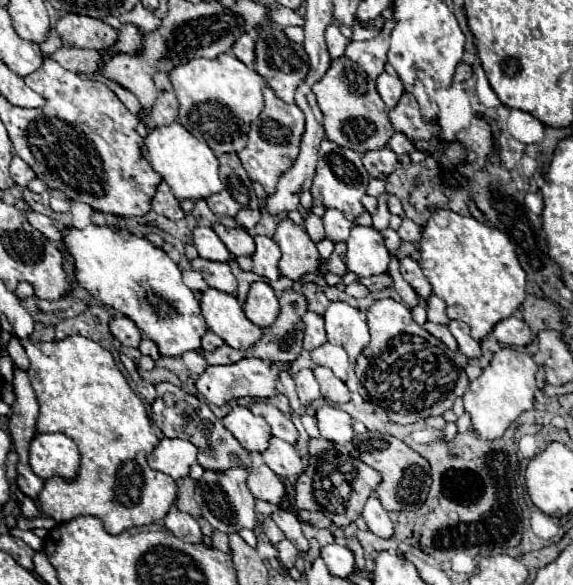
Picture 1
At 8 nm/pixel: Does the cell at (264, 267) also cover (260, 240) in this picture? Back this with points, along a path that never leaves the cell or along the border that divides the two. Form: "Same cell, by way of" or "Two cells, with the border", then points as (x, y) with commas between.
Same cell, by way of (260, 254)

